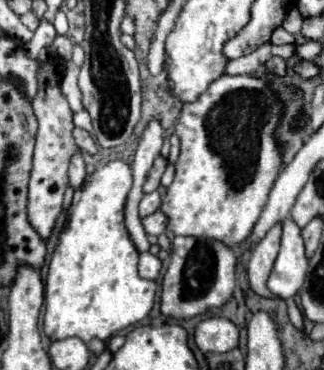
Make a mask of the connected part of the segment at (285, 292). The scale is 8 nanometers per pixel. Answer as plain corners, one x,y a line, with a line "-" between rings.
285,219
281,251
277,255
277,265
273,265
273,271
269,275
267,287
275,297
289,299
303,285
305,273
307,273
307,257
301,229
293,223
293,219

